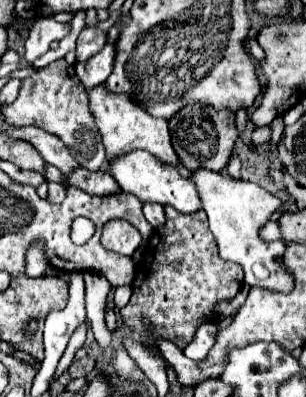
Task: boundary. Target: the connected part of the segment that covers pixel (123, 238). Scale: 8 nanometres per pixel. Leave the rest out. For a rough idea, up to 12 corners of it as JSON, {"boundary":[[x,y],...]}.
{"boundary":[[110,221],[102,245],[132,255],[142,243],[140,231],[126,221]]}

